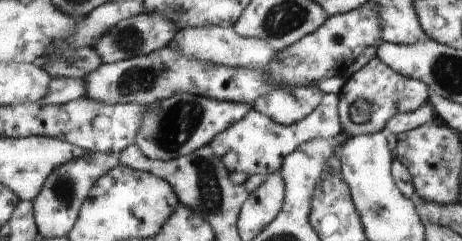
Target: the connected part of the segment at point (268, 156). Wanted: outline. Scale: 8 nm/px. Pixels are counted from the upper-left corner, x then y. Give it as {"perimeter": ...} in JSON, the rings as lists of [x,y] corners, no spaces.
{"perimeter":[[[325,93],[324,100],[304,120],[294,125],[286,126],[274,122],[269,115],[263,115],[252,110],[242,121],[229,126],[210,141],[210,150],[218,155],[220,162],[230,172],[244,172],[244,174],[272,174],[278,173],[284,160],[293,153],[303,142],[322,137],[334,140],[342,130],[338,112],[339,98],[337,94]]]}

